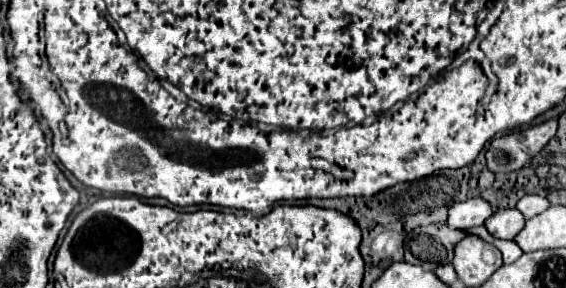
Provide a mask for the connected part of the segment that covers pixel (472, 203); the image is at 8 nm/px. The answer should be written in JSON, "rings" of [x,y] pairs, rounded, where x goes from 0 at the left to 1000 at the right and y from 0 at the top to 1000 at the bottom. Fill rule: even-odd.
{"rings":[[[853,684],[825,691],[818,705],[804,705],[793,719],[790,774],[804,795],[839,795],[857,781],[860,753],[867,753],[871,733],[871,712]]]}

